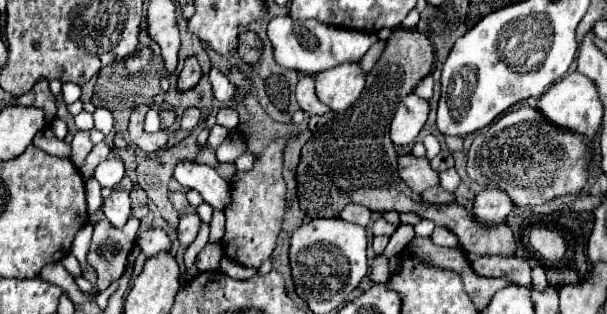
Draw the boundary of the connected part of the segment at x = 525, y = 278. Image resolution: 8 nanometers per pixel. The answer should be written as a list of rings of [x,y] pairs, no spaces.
[[[481,256],[473,264],[477,276],[483,278],[507,278],[519,286],[531,286],[531,268],[521,258],[501,258],[501,256]]]

